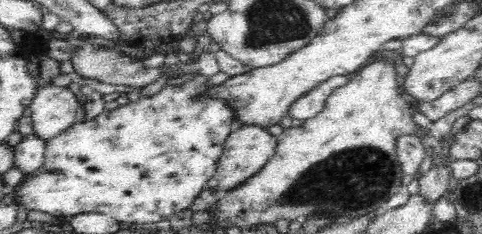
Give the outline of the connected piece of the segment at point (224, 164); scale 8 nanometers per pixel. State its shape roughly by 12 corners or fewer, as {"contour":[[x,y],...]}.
{"contour":[[238,124],[208,187],[246,185],[276,155],[267,127]]}

